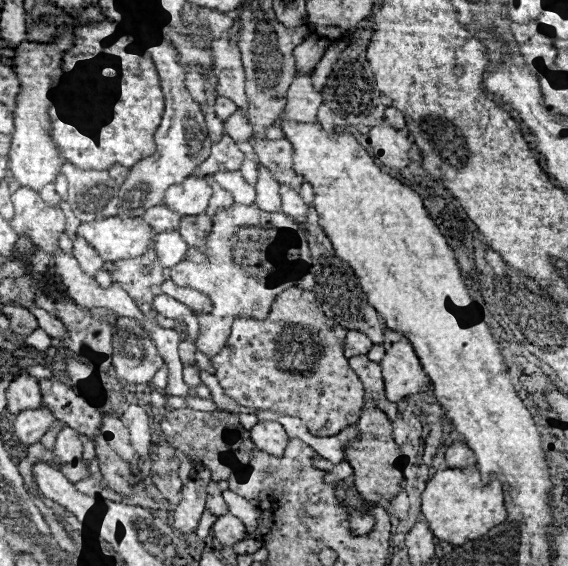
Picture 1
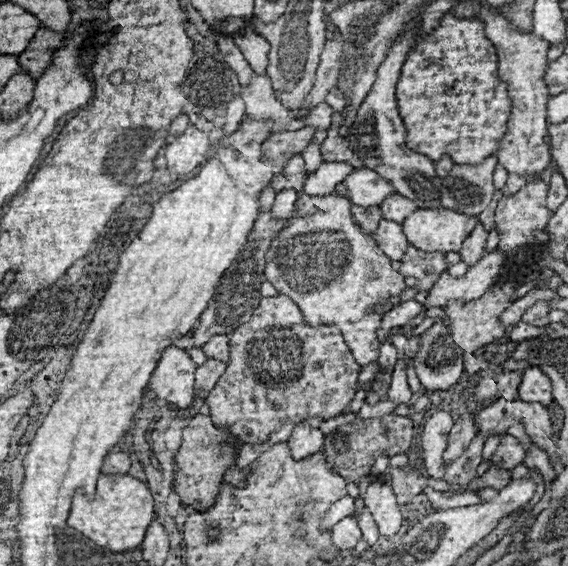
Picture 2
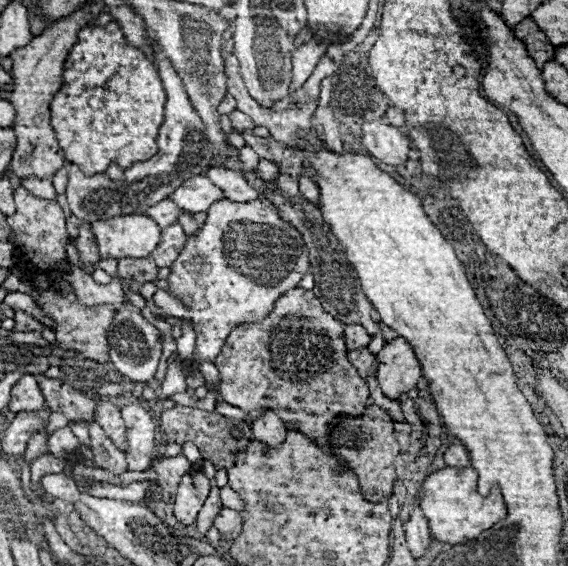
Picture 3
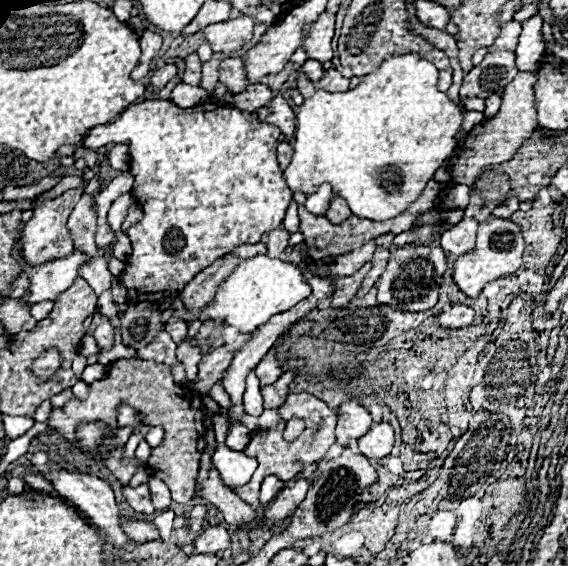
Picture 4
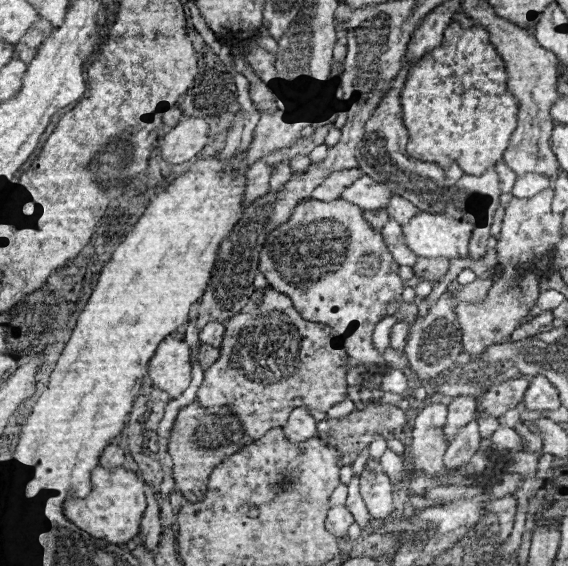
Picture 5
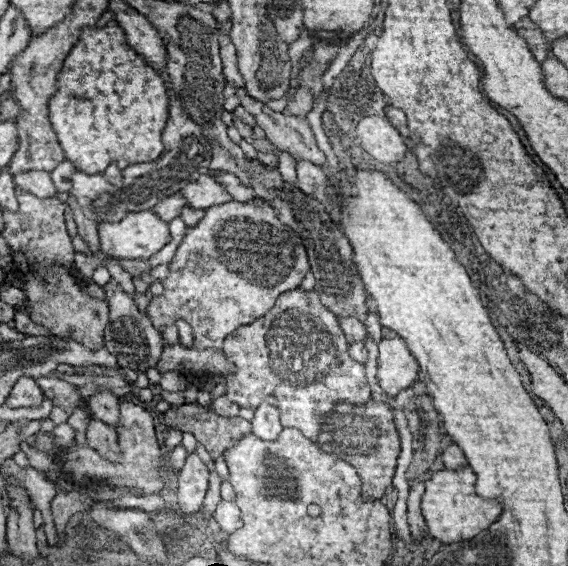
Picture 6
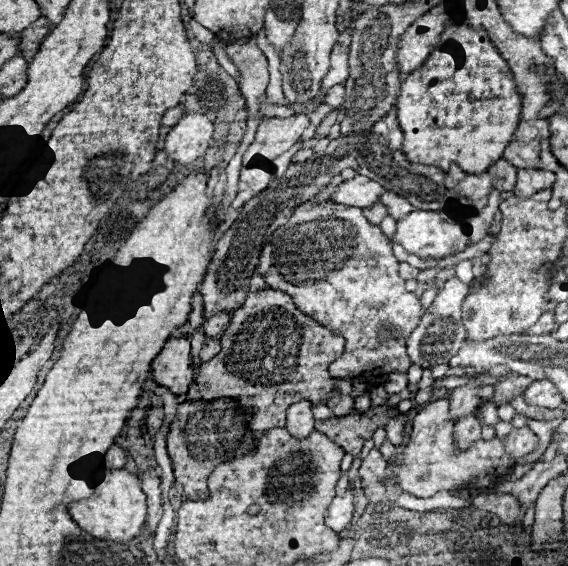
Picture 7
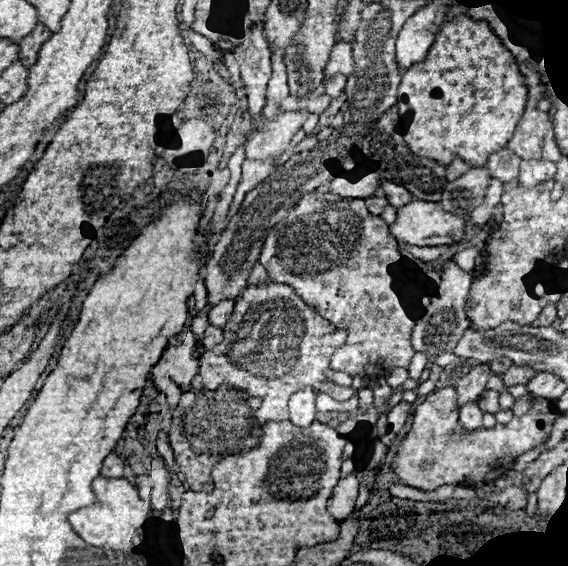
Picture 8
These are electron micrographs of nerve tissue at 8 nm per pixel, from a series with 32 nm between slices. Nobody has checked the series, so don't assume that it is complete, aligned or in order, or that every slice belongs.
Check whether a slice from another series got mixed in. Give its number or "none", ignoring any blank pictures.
4

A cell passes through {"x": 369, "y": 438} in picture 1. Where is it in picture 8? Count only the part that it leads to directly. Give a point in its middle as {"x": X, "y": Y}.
{"x": 209, "y": 424}

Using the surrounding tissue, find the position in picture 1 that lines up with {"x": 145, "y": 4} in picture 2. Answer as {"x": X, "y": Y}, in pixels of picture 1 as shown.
{"x": 415, "y": 11}

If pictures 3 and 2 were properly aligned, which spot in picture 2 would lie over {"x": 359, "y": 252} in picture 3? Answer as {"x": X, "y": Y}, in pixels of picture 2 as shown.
{"x": 215, "y": 259}

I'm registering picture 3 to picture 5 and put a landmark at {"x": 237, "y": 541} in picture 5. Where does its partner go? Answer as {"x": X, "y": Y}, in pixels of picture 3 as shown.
{"x": 330, "y": 541}

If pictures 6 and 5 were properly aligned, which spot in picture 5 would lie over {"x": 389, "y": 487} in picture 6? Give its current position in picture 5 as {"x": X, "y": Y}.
{"x": 178, "y": 487}

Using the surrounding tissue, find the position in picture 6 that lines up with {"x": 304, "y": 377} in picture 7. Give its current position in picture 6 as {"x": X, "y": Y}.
{"x": 263, "y": 377}

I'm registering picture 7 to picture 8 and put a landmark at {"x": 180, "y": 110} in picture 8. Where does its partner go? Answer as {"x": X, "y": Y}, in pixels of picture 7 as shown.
{"x": 182, "y": 102}

